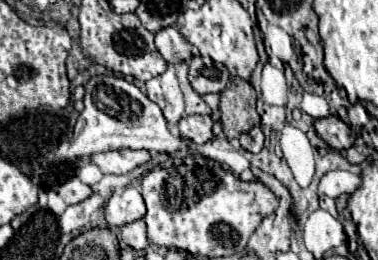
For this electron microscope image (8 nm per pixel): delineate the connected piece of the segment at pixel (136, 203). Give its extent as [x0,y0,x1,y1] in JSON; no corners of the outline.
[105,186,145,226]

